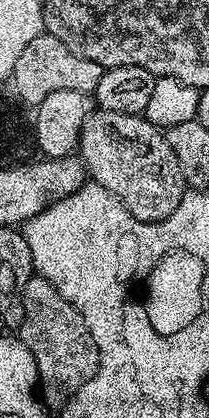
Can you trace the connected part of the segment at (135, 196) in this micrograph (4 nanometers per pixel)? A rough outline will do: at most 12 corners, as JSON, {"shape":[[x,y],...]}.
{"shape":[[94,110],[79,158],[144,223],[187,190],[165,131]]}

